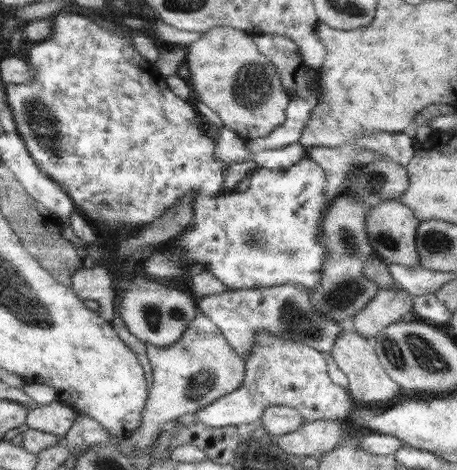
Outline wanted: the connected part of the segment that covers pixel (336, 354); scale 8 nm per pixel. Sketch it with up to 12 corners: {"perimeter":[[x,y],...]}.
{"perimeter":[[339,333],[329,355],[357,402],[387,401],[401,389],[373,345]]}

